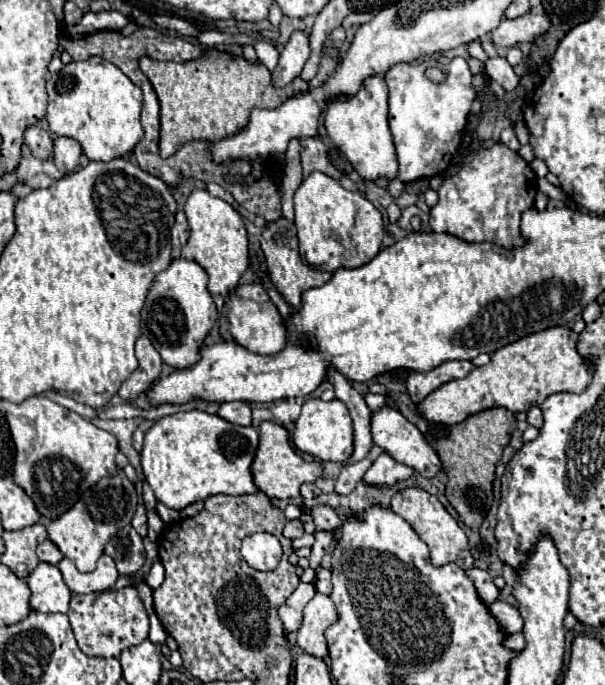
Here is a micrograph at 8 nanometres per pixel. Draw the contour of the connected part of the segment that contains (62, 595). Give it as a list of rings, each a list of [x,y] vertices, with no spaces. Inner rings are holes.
[[[39,563],[27,579],[31,589],[31,607],[41,613],[67,613],[71,591],[57,565]]]

